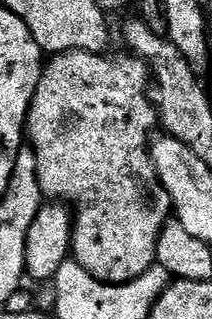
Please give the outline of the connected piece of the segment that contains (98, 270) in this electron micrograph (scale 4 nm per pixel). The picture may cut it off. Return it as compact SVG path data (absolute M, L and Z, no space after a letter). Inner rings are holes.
M61 52L52 55L43 65L43 73L37 82L37 90L33 94L31 108L27 111L25 136L30 147L35 150L37 158L37 178L41 182L44 197L51 202L62 202L73 206L73 227L71 230L71 256L93 278L106 284L127 284L133 278L145 274L145 270L157 263L157 242L163 233L163 227L173 216L171 199L165 186L159 181L155 164L151 160L149 145L152 143L151 131L157 128L157 113L149 95L149 69L145 61L134 54L127 56L107 56L103 52Z

